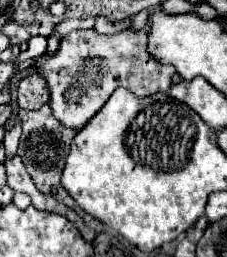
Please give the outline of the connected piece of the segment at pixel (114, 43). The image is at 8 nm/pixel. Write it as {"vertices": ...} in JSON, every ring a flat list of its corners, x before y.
{"vertices":[[94,27,86,29,86,31,72,31,66,37,62,37,62,43,60,43,60,47,54,55,44,53,40,57,34,57,32,61,34,61,32,67,36,69,36,73,46,79,48,93,50,93,52,115,60,123,64,123,64,127,70,127,70,129,76,129,76,131,82,129,86,125,86,121,92,119,102,109,102,105,108,101,108,97,118,87,128,89,136,97,166,93,172,85,172,75,176,73,176,69,172,65,164,65,148,53,148,31,146,29,142,29,142,31,122,29,120,33,114,33,114,35,102,35]]}

